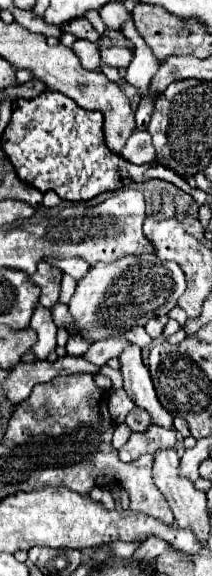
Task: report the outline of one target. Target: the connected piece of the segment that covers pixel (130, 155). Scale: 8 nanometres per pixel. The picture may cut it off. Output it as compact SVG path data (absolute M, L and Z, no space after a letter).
M134 130L134 134L128 138L120 156L132 164L154 162L156 156L154 156L154 146L152 146L152 136L148 132Z

